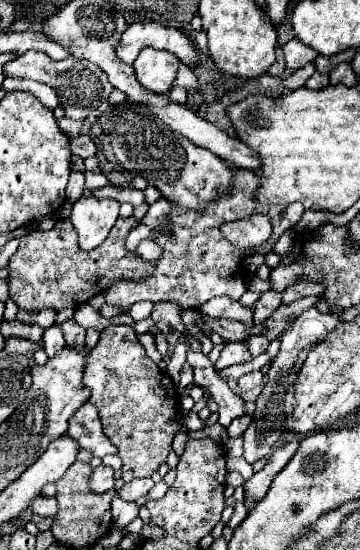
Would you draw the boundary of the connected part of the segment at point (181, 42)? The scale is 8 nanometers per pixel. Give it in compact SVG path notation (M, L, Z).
M154 21L132 23L118 45L118 57L126 63L134 63L134 59L144 47L170 51L190 67L200 63L200 53L194 49L190 39L176 27L168 27Z

